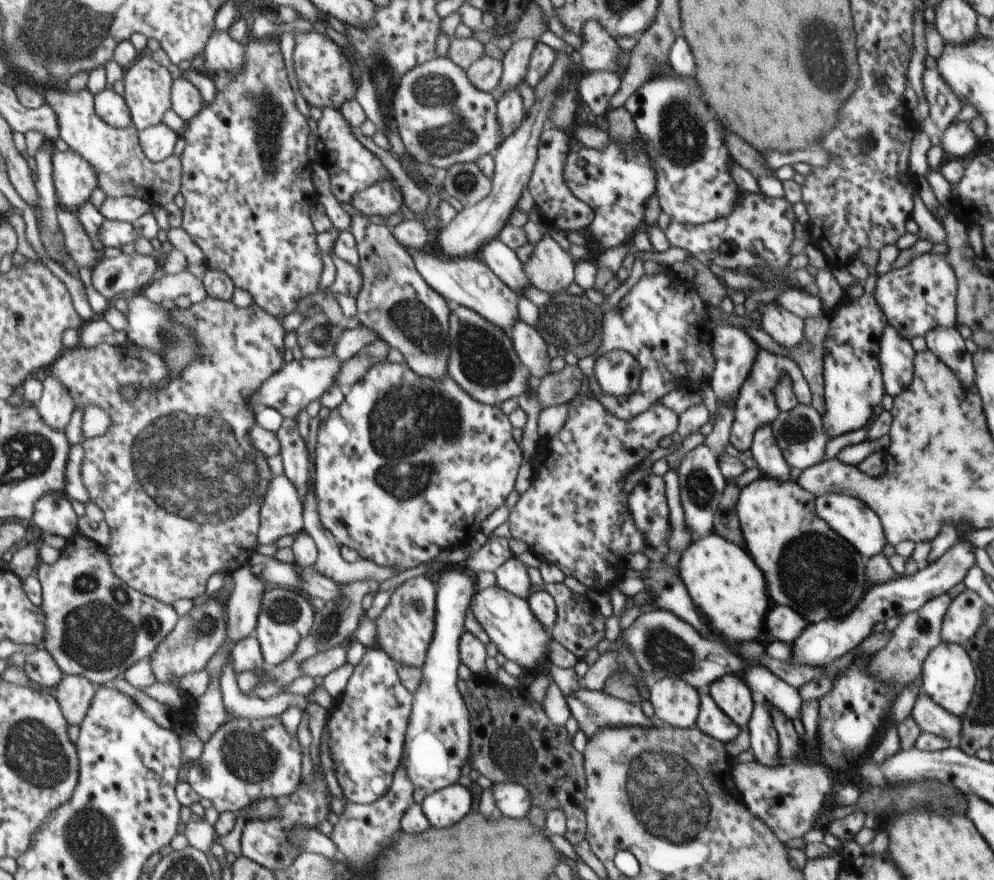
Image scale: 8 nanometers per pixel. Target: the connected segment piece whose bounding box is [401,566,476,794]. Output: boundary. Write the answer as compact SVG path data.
M449 566L440 575L436 583L435 633L421 668L422 682L413 694L413 709L401 757L401 764L406 767L411 781L428 794L458 783L460 776L467 772L471 756L471 718L457 687L460 681L457 670L461 663L459 642L465 631L465 612L470 607L476 587L457 566Z

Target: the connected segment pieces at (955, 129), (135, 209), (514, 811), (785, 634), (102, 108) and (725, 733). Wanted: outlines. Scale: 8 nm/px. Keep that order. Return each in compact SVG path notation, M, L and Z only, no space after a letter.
M955 121L944 132L941 147L944 154L963 160L978 144L978 138L970 129L969 121Z
M106 197L99 206L100 214L105 219L126 221L133 223L145 212L151 210L151 205L143 201L140 197Z
M517 782L493 783L492 790L498 808L505 817L523 819L533 806L532 795Z
M772 604L765 618L764 631L782 642L792 644L808 627L808 622L800 616L786 605Z
M104 89L95 95L95 111L107 125L117 129L132 123L127 101L113 90Z
M700 695L700 712L697 727L712 738L723 743L732 742L741 731L739 726L726 716L710 695Z

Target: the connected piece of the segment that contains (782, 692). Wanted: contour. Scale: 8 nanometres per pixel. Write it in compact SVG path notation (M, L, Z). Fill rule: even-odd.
M748 641L748 644L740 644L740 654L751 662L751 666L742 674L743 680L749 686L751 692L760 692L765 700L780 709L792 722L797 716L801 718L801 706L799 690L782 682L775 674L761 665L762 646L757 642ZM760 656L760 658L758 658Z

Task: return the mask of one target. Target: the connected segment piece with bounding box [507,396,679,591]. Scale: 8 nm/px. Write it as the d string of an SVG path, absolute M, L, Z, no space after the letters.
M576 396L569 402L569 411L564 426L558 434L542 440L532 462L536 477L519 500L507 520L512 538L523 540L530 550L548 564L554 564L565 576L572 576L588 590L609 591L614 587L618 568L612 562L612 542L626 542L628 552L645 552L647 540L636 526L629 509L629 494L624 493L624 482L628 474L638 470L642 461L658 447L664 436L677 431L679 415L654 403L644 412L630 420L618 418L605 409L596 398Z

